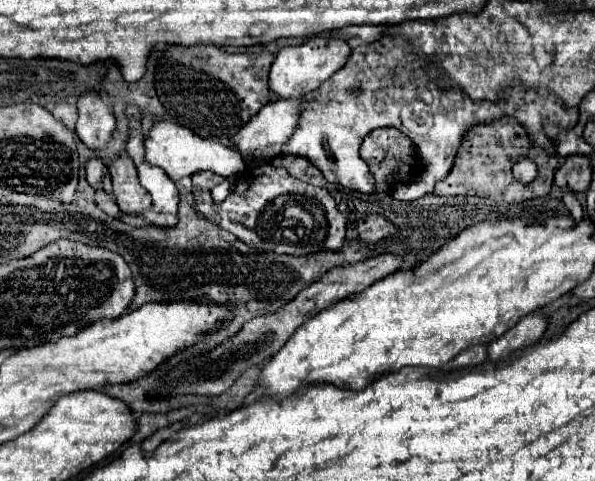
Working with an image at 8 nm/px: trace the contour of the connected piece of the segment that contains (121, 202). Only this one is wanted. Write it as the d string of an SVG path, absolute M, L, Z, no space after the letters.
M126 153L110 163L110 175L112 175L112 183L114 183L116 203L124 213L138 215L152 207L152 197L140 185L136 167Z

